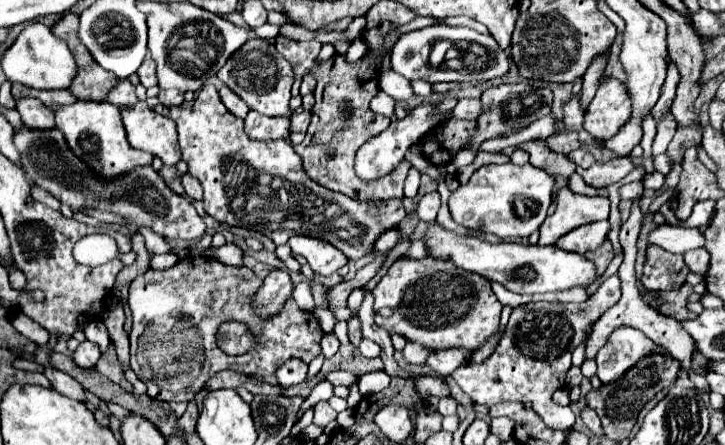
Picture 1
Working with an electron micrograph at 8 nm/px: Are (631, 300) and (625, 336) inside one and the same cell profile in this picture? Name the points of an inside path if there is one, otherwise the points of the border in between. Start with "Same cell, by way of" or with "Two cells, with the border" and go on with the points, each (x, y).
Two cells, with the border (595, 359), (597, 352), (607, 343), (611, 332), (615, 328), (619, 328), (619, 326), (632, 326), (640, 330), (647, 338), (650, 338), (660, 347)

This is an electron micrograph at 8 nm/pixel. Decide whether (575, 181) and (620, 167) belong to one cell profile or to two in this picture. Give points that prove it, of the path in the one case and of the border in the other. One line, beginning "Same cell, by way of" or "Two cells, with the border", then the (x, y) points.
Two cells, with the border (576, 172), (583, 178), (587, 185), (599, 189), (602, 187), (606, 187)

